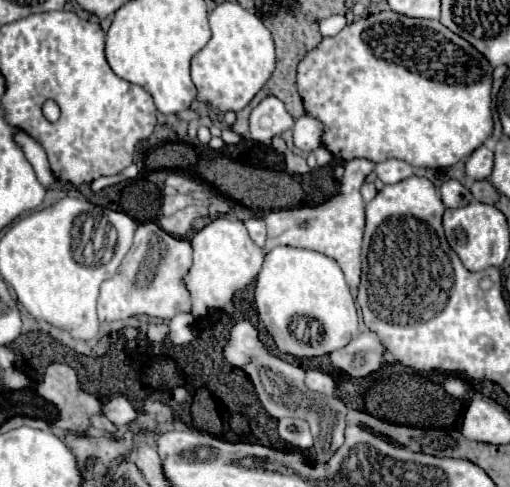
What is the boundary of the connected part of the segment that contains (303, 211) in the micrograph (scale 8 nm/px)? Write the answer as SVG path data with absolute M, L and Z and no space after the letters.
M357 158L345 164L345 176L341 180L341 190L337 196L327 200L321 206L311 206L308 204L295 208L272 210L265 216L267 222L267 248L287 244L295 248L307 248L321 252L329 258L333 258L349 284L351 290L359 286L361 278L361 248L363 232L365 226L365 204L359 194L359 186L363 178L373 170L373 164L369 160Z

